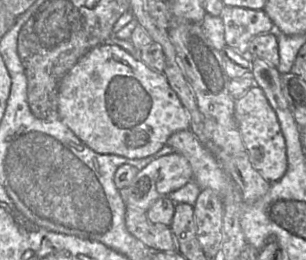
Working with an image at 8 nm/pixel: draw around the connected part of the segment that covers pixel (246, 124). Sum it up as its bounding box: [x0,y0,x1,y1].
[234,87,287,183]

